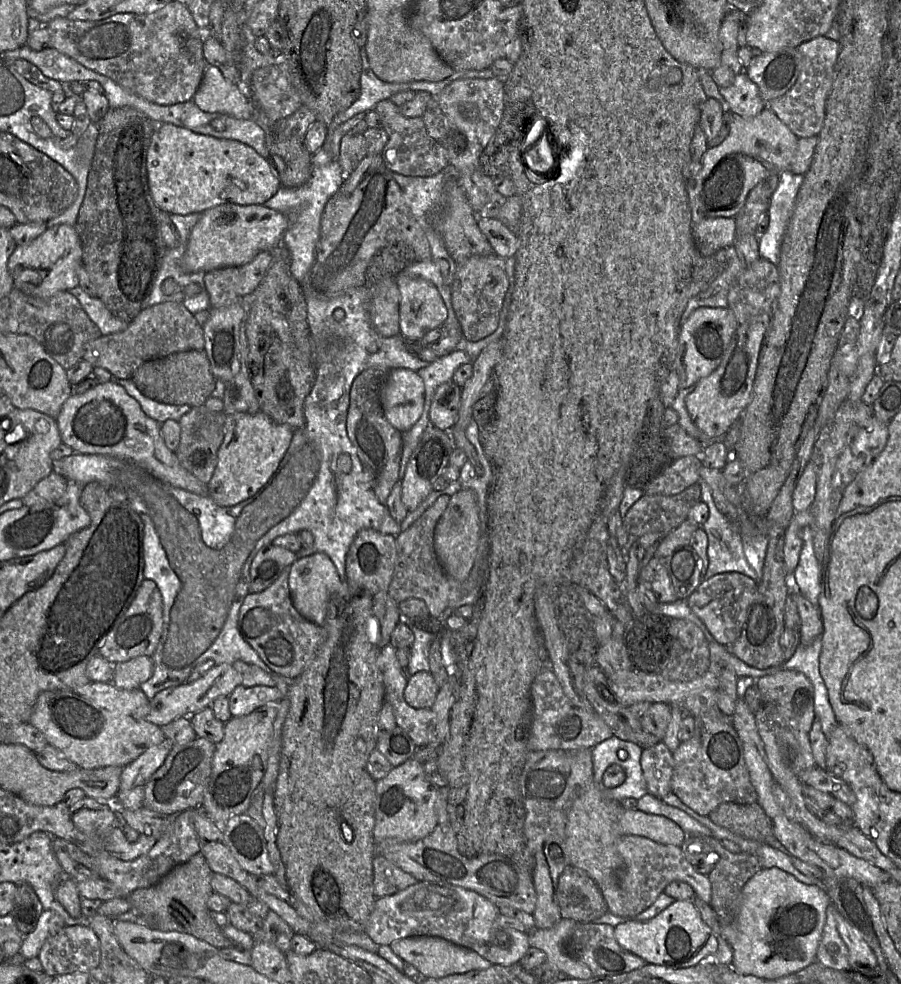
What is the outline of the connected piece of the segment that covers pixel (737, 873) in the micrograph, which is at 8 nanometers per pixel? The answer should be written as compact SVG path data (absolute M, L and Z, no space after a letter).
M704 834L702 838L717 853L718 859L713 869L708 874L708 879L712 887L710 906L715 911L720 929L722 925L728 925L737 916L737 910L740 906L740 895L744 885L757 873L762 867L758 858L746 852L732 853L722 844L722 841L715 838L712 834Z

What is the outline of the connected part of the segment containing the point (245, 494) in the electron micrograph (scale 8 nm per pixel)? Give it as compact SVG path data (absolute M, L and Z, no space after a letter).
M261 411L227 414L217 464L207 483L208 496L220 506L234 506L254 496L278 468L293 432L290 426L273 422Z

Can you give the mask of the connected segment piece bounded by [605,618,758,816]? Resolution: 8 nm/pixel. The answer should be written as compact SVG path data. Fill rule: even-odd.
M664 618L671 638L668 660L659 673L645 673L636 668L606 673L607 683L616 700L624 706L635 702L664 702L689 710L694 718L692 737L681 742L672 753L674 771L672 792L689 808L702 816L725 802L753 804L758 800L745 763L742 742L717 705L718 675L709 670L708 641L702 629L694 622L681 618Z

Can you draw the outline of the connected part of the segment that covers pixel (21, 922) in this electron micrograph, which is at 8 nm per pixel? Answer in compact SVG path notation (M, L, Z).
M28 884L17 885L13 907L7 920L25 936L35 930L42 912L43 907L33 888Z

